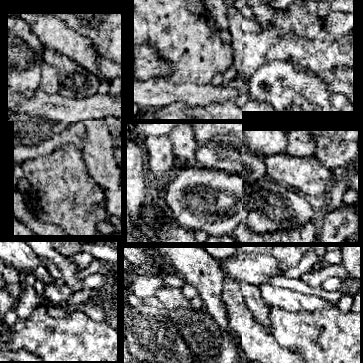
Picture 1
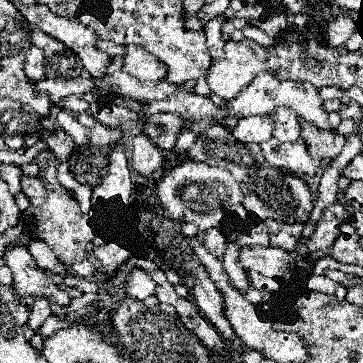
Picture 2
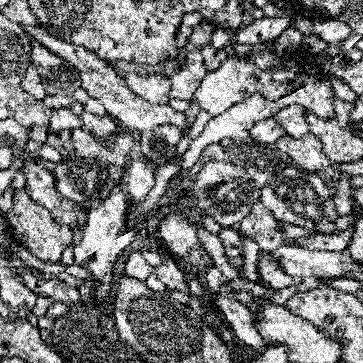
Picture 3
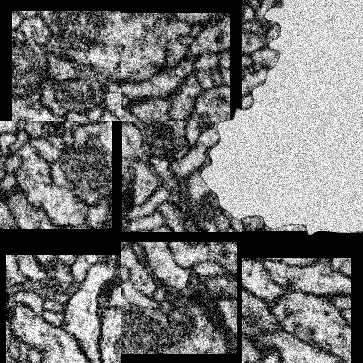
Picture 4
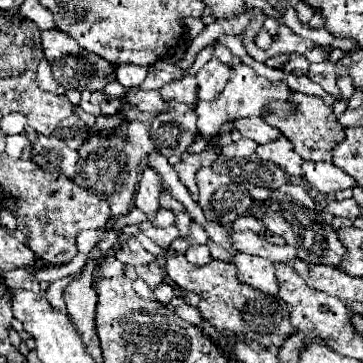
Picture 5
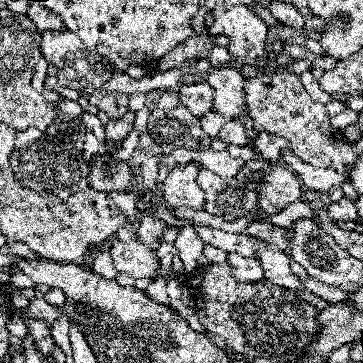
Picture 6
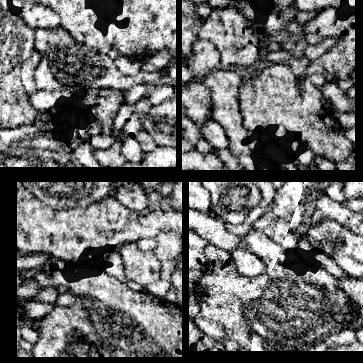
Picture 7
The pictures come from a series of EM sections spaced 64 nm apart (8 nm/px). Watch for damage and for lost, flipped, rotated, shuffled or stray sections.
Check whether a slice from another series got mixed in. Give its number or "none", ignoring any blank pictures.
none

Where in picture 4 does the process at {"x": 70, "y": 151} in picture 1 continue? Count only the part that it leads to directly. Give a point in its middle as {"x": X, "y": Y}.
{"x": 30, "y": 220}

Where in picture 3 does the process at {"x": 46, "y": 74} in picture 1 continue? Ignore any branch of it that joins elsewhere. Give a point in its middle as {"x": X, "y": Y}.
{"x": 32, "y": 83}

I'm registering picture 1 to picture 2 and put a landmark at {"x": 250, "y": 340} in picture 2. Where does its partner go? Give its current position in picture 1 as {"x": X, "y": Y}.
{"x": 255, "y": 352}

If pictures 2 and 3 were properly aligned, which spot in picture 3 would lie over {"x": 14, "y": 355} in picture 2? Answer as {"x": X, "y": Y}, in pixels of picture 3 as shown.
{"x": 17, "y": 340}

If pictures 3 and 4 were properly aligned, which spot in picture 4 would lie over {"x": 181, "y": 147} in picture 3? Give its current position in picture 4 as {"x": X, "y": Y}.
{"x": 186, "y": 142}

